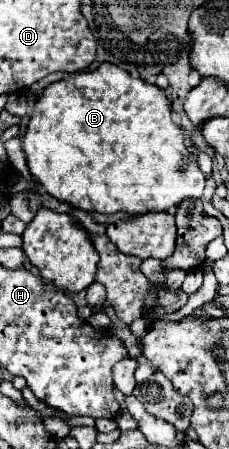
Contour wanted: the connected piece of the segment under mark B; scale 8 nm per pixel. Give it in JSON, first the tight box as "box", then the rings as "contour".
{"box":[22,63,204,215],"contour":[[[102,63],[94,71],[74,73],[68,79],[50,83],[38,97],[28,121],[22,151],[30,175],[42,189],[62,203],[96,213],[142,215],[150,211],[170,211],[186,197],[202,197],[204,175],[196,161],[190,161],[182,129],[172,121],[172,107],[164,91],[148,85],[140,77],[130,77],[124,69]]]}

